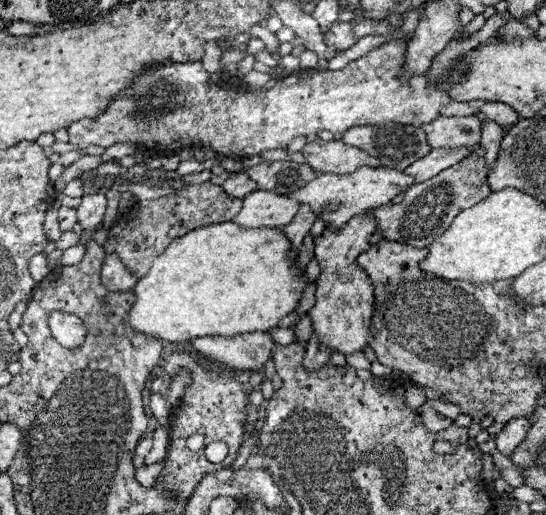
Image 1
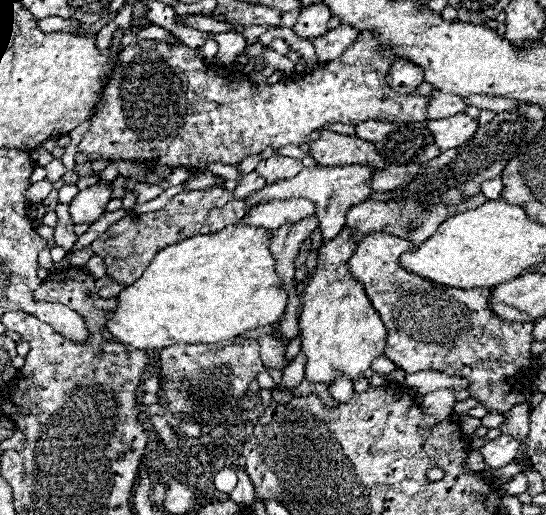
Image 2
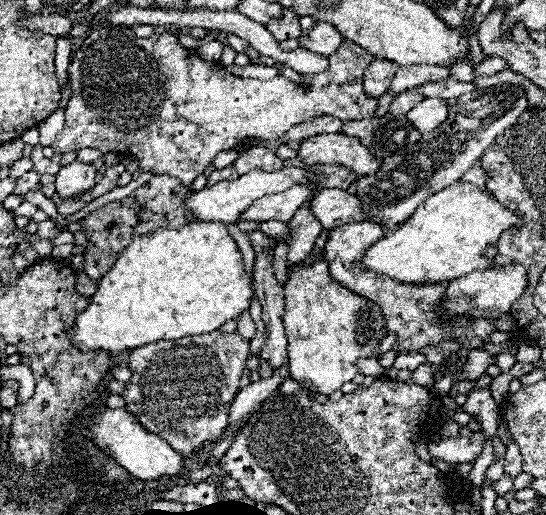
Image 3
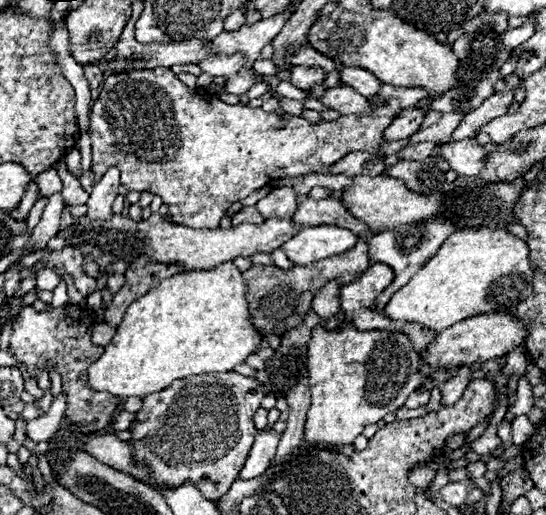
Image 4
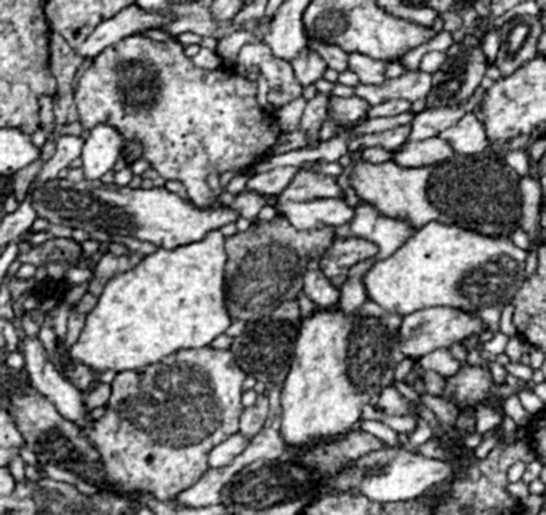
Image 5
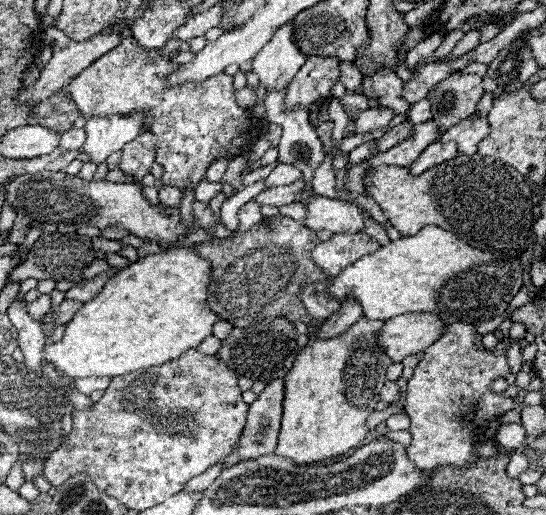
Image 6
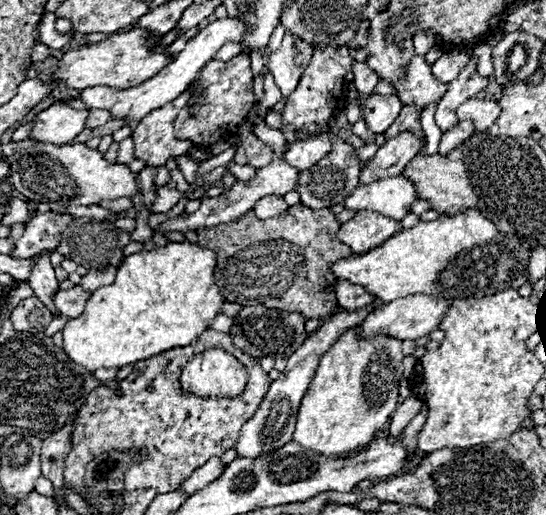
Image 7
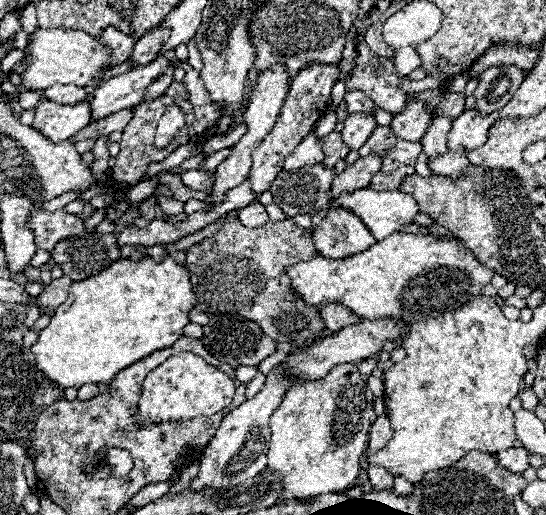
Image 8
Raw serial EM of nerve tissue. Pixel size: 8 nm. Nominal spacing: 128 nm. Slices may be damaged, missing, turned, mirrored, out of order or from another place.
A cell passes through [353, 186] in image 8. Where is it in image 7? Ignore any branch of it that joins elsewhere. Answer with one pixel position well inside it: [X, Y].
[392, 156]

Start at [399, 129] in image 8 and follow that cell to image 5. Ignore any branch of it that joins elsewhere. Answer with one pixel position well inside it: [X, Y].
[370, 72]

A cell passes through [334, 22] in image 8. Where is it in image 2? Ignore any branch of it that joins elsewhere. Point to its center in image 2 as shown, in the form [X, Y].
[459, 58]

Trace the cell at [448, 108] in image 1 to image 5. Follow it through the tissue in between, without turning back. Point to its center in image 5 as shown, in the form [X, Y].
[394, 139]

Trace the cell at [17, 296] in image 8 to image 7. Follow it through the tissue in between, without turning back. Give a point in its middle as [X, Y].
[73, 303]

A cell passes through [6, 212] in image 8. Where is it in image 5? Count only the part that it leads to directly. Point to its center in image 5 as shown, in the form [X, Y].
[45, 378]

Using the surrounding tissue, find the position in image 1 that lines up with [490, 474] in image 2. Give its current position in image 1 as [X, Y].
[484, 476]

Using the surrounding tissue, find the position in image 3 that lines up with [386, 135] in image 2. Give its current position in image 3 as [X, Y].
[364, 126]

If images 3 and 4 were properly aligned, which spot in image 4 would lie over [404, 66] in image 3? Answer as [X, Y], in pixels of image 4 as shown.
[436, 105]

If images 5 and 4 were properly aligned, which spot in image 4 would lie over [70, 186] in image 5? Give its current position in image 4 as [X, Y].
[80, 214]

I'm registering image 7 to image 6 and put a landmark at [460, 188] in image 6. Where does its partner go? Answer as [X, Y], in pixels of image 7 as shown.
[476, 158]

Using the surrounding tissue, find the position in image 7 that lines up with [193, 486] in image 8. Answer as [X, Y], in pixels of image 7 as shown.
[216, 479]

